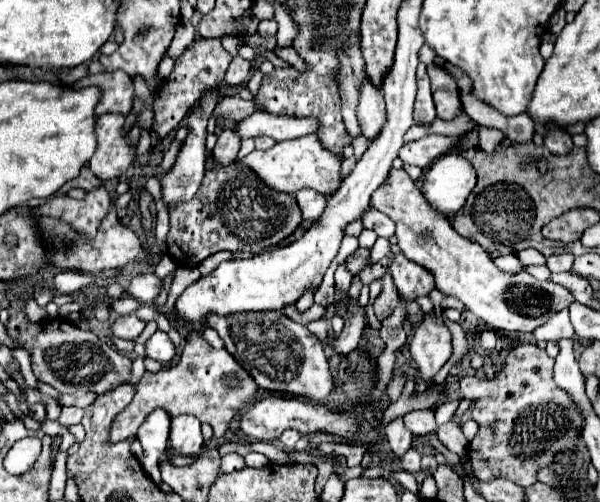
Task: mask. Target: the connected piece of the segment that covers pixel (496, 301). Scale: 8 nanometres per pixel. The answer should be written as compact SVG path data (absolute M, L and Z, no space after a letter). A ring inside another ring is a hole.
M392 168L388 184L374 192L370 204L394 220L402 254L408 260L426 266L426 270L434 274L436 288L442 294L450 294L462 300L462 304L482 322L490 324L492 330L532 332L534 328L542 326L554 312L568 308L574 300L572 294L560 284L538 282L528 272L510 274L496 268L490 254L480 244L462 238L446 220L442 220L442 216L434 216L434 212L426 208L416 182L404 170ZM426 230L430 232L428 238L422 236Z

